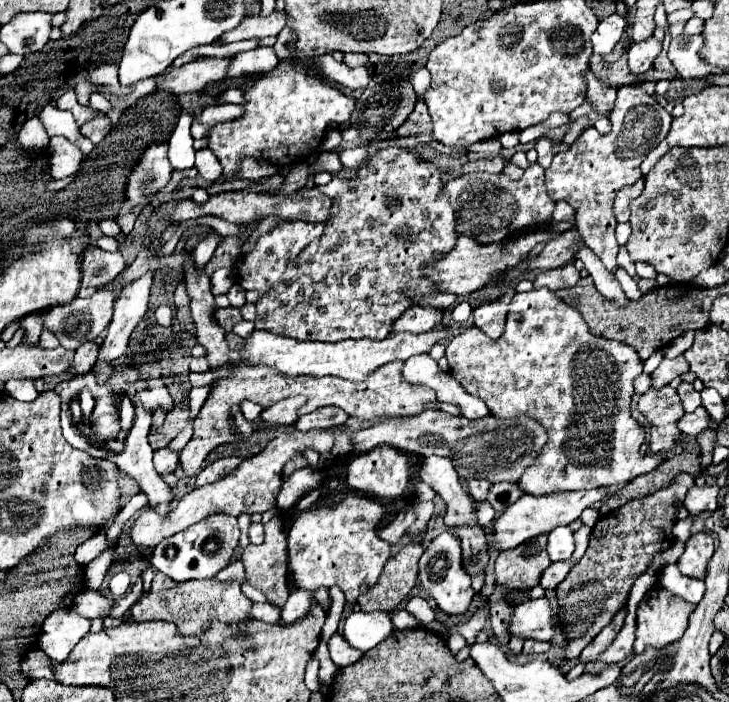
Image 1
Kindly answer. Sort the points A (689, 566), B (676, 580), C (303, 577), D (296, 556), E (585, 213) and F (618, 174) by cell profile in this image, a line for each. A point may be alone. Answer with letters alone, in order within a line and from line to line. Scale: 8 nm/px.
A
B
C D
E F

